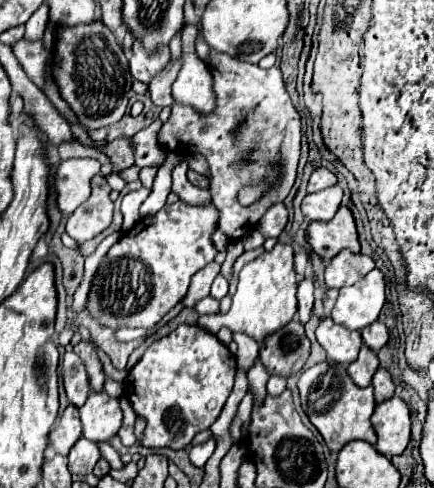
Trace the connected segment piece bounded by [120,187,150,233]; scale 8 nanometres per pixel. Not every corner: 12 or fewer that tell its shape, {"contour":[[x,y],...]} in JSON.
{"contour":[[145,187],[126,194],[121,202],[121,231],[141,219],[140,205],[150,191]]}

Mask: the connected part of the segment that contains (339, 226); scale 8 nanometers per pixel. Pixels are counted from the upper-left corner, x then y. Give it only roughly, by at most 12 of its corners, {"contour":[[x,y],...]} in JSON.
{"contour":[[350,209],[308,225],[308,243],[324,261],[342,249],[358,253]]}

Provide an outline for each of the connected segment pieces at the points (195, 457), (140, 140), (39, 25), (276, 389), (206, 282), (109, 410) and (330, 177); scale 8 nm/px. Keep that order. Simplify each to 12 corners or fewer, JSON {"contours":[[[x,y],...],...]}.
{"contours":[[[214,439],[194,445],[188,453],[194,467],[204,467],[216,449]],[[156,119],[150,127],[132,137],[136,165],[162,167],[166,153],[154,135],[162,125]],[[42,5],[26,23],[24,39],[40,39],[48,25]],[[280,375],[268,379],[268,393],[280,395],[286,389],[286,379]],[[208,263],[192,277],[190,291],[182,299],[194,307],[208,297],[212,279],[220,273],[218,263]],[[90,393],[80,407],[82,437],[108,441],[122,427],[116,397]],[[318,167],[308,183],[308,193],[336,185],[336,175]]]}

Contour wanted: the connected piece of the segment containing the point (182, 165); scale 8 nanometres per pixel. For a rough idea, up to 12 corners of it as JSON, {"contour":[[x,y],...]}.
{"contour":[[188,163],[172,169],[172,191],[190,205],[212,203],[208,189],[186,179]]}

